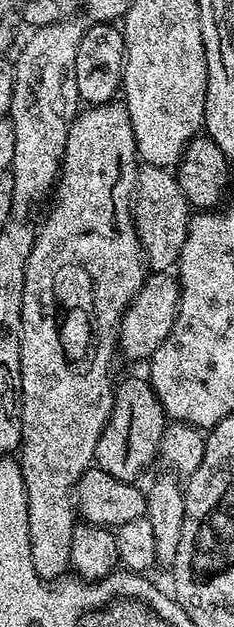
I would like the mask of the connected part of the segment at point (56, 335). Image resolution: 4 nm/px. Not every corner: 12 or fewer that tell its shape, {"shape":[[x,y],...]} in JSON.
{"shape":[[125,103],[72,122],[24,270],[36,574],[69,573],[76,489],[148,275]]}

